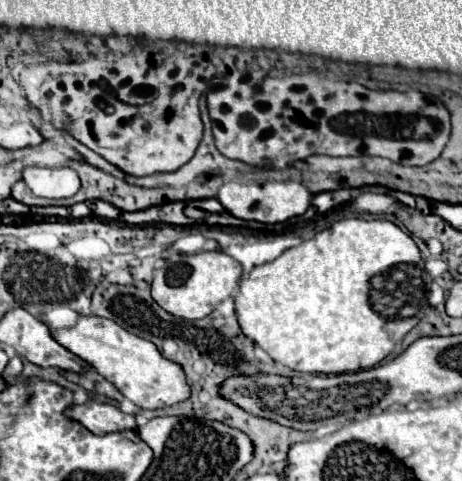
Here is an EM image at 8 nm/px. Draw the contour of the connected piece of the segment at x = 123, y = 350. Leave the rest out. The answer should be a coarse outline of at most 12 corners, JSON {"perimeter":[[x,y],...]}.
{"perimeter":[[114,320],[52,336],[140,410],[190,398],[178,362]]}

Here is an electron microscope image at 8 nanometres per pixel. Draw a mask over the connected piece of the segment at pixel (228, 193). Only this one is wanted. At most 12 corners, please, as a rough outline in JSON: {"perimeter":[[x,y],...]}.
{"perimeter":[[228,182],[216,198],[236,218],[262,224],[302,216],[302,182]]}

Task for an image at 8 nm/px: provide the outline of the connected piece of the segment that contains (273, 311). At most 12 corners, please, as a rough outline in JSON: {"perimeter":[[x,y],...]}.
{"perimeter":[[342,218],[242,278],[277,375],[382,362],[430,308],[396,224]]}

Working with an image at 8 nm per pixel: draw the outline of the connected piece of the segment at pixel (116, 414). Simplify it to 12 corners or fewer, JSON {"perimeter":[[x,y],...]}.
{"perimeter":[[92,400],[66,410],[98,436],[136,428],[134,416]]}

